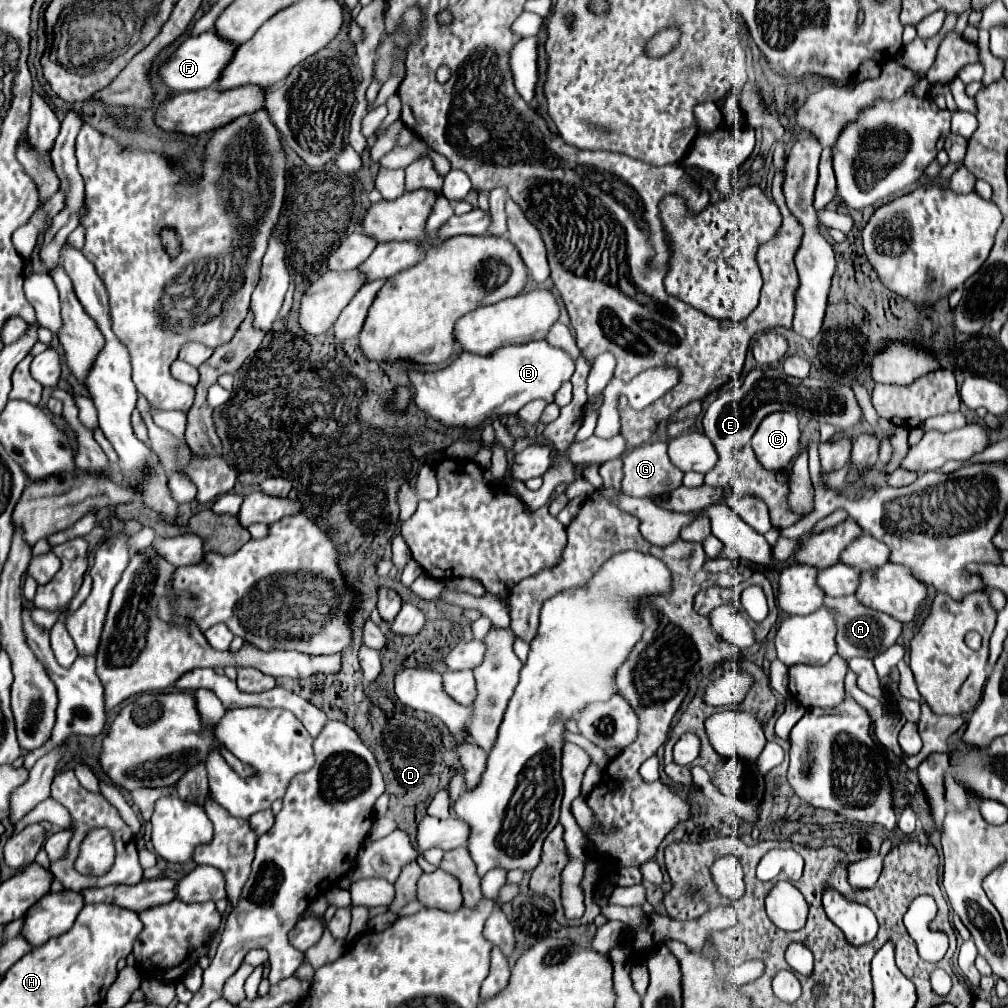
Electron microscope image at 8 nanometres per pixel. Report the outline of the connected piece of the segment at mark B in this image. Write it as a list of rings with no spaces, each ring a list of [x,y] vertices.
[[[545,340],[521,346],[503,346],[487,356],[461,352],[449,366],[435,372],[413,372],[411,390],[415,406],[447,428],[477,430],[491,416],[517,414],[527,402],[543,398],[553,402],[559,386],[571,378],[573,360]]]

